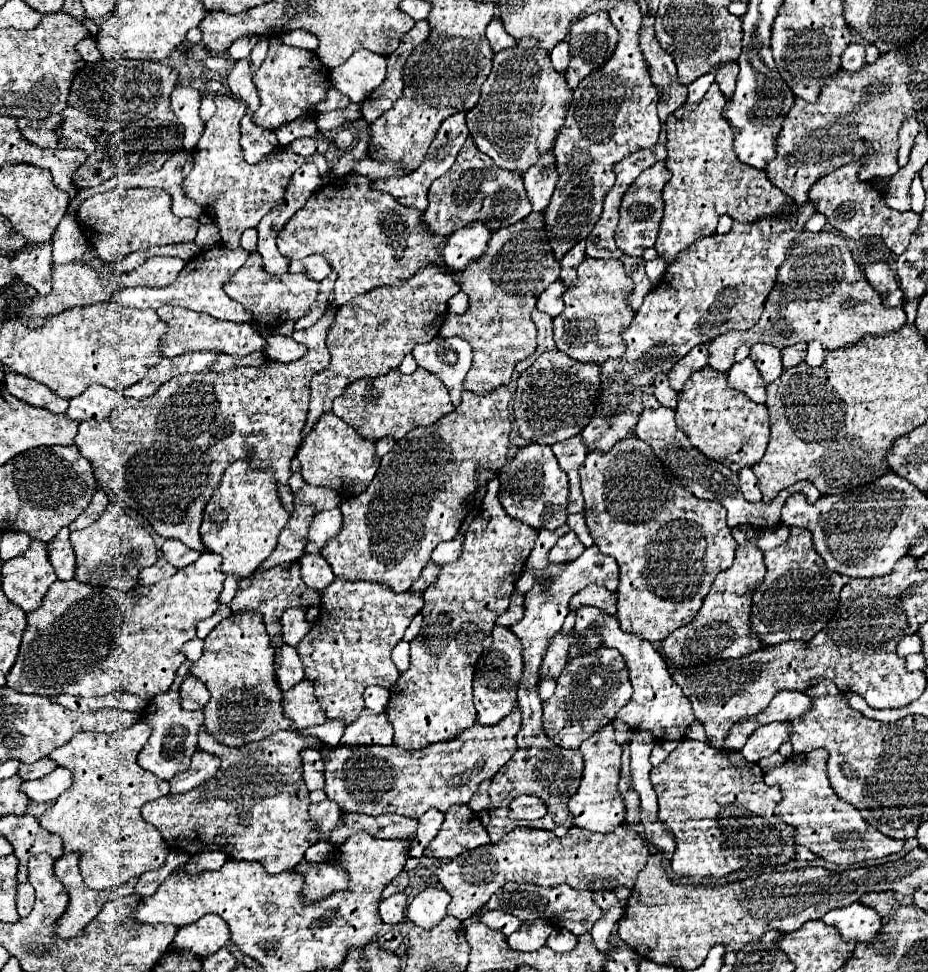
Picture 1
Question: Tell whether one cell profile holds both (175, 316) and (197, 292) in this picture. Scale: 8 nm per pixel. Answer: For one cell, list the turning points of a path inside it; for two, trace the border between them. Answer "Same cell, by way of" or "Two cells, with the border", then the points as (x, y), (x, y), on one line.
Two cells, with the border (157, 312), (162, 306), (171, 304), (191, 309), (191, 311), (196, 311), (197, 313), (208, 313), (217, 319), (253, 325)

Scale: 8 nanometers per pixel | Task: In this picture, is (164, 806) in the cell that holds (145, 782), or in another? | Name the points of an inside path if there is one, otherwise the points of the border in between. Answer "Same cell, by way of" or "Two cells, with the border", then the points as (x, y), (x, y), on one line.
Two cells, with the border (164, 840), (160, 836), (159, 830), (143, 819), (141, 811), (149, 801), (159, 799), (159, 797), (168, 795), (170, 792)

